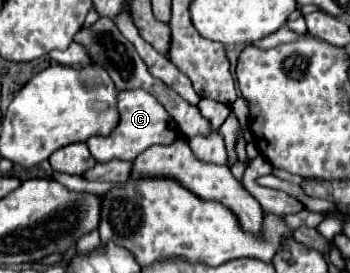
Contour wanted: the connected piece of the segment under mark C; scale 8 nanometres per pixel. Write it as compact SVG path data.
M142 90L120 92L118 110L120 110L120 124L114 128L114 132L110 132L108 136L92 136L86 142L96 162L106 162L112 158L134 160L138 154L142 154L146 148L154 144L174 144L178 138L182 138L182 132L176 126L174 118L150 92Z

